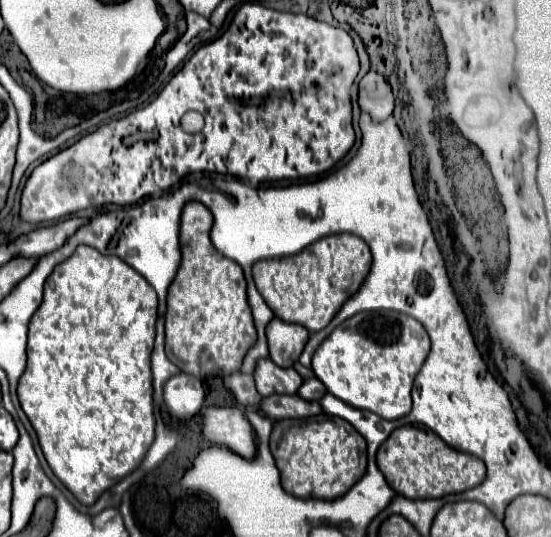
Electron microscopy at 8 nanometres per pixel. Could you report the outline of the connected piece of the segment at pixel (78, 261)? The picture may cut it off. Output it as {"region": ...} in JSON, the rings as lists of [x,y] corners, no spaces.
{"region":[[[80,245],[72,257],[62,261],[60,265],[54,267],[54,271],[48,275],[44,283],[44,299],[38,311],[34,313],[30,321],[30,331],[28,331],[28,365],[26,371],[22,373],[18,381],[18,401],[26,417],[30,419],[38,443],[44,451],[44,457],[54,471],[54,475],[62,481],[62,485],[82,503],[82,505],[92,505],[102,491],[110,489],[116,485],[122,477],[132,473],[138,465],[140,459],[146,455],[150,443],[154,441],[154,415],[152,415],[152,373],[150,373],[150,353],[154,347],[154,325],[156,325],[156,309],[158,309],[158,299],[156,291],[148,285],[148,281],[136,273],[128,263],[124,263],[120,257],[114,255],[102,255],[98,249]]]}

